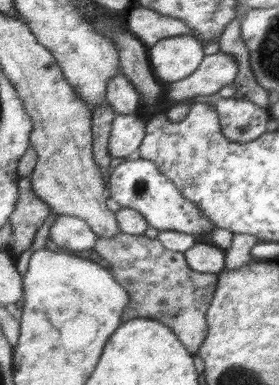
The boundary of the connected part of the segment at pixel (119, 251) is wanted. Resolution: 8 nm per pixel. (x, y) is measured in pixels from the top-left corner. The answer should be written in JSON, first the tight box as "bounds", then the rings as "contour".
{"bounds":[93,233,218,354],"contour":[[[122,233],[105,239],[97,237],[93,247],[109,261],[109,271],[128,294],[121,323],[135,319],[156,319],[170,327],[190,354],[198,349],[209,333],[206,311],[213,300],[218,274],[201,273],[189,268],[184,252],[169,251],[158,240],[145,235]]]}

